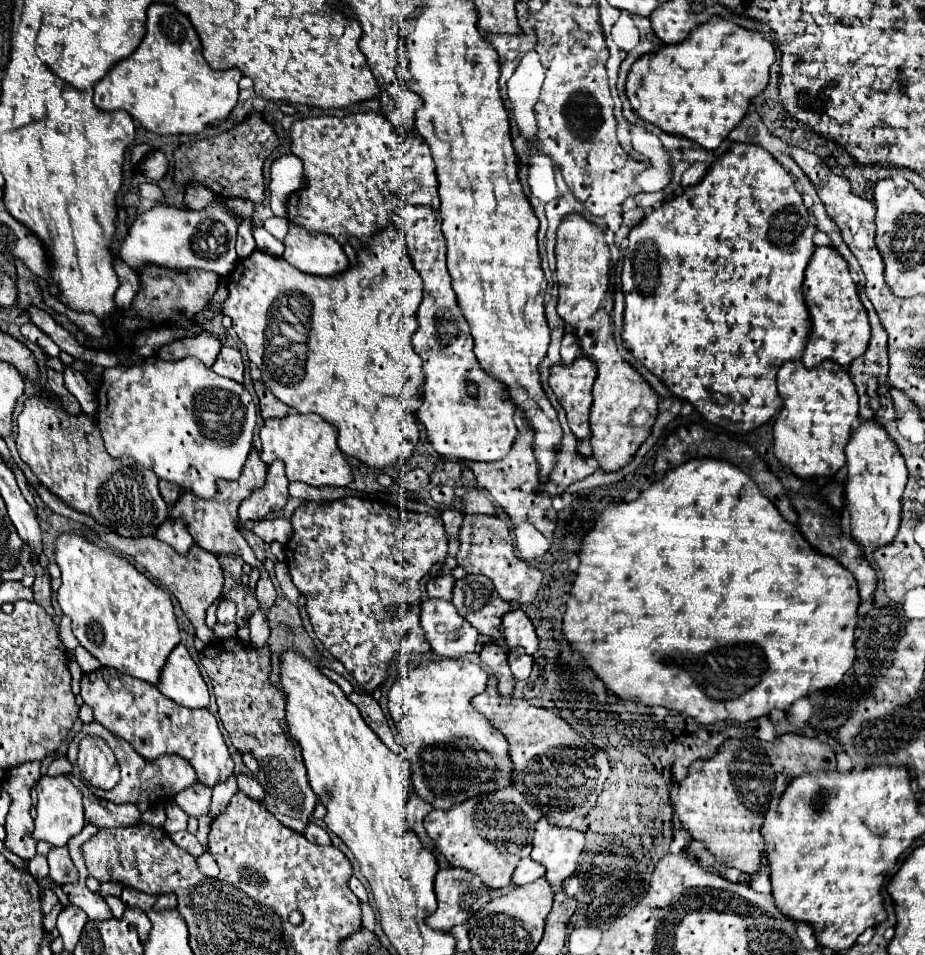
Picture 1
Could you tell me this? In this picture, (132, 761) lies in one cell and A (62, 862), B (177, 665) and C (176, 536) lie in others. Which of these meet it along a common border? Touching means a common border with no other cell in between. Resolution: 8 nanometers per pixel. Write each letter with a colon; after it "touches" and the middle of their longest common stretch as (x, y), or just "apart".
A: apart
B: apart
C: apart

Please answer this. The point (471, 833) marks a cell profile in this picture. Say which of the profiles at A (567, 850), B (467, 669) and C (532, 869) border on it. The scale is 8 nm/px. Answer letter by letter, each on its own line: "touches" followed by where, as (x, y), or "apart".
A: touches (534, 835)
B: touches (473, 797)
C: touches (515, 868)

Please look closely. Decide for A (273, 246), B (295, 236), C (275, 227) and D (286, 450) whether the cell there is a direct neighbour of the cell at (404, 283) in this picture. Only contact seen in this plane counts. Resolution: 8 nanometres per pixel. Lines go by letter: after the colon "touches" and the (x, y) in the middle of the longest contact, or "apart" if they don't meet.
A: touches (268, 254)
B: touches (312, 274)
C: apart
D: touches (328, 422)

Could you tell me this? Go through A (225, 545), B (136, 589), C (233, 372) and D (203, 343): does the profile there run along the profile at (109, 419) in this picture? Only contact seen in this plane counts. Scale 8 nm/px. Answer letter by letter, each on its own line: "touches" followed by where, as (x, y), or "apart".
A: touches (219, 481)
B: apart
C: touches (225, 376)
D: touches (183, 358)

